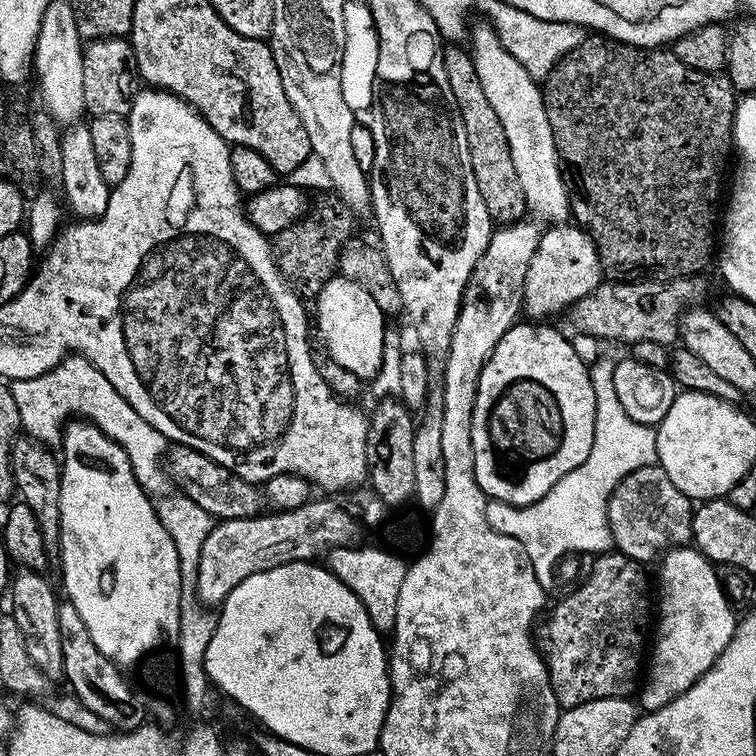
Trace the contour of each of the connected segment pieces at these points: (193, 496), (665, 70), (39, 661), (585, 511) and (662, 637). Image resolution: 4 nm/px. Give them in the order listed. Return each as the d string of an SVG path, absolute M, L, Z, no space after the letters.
M172 444L167 449L166 471L168 479L183 496L196 502L202 510L206 510L206 514L217 521L245 520L251 516L261 515L262 492L253 481L226 470L226 466L214 462L214 458L206 458L206 454L190 446Z
M588 34L581 45L576 49L570 50L563 59L557 63L550 70L547 77L542 81L542 91L544 93L544 105L546 106L546 118L550 118L550 130L554 134L554 146L556 153L560 156L560 163L566 169L566 180L570 185L570 212L574 217L575 223L583 228L592 241L596 244L596 249L600 254L600 267L605 277L611 278L613 281L638 281L638 280L672 280L678 279L681 276L695 276L703 273L708 263L713 260L718 252L718 212L716 216L716 207L721 207L722 196L720 200L720 191L725 191L726 184L724 180L724 171L728 168L728 155L731 157L734 152L734 145L732 143L732 117L736 110L736 102L738 93L732 87L731 80L724 74L713 74L710 72L699 72L690 66L686 66L682 62L678 62L678 58L667 47L661 46L658 48L639 48L633 44L623 44L620 40L611 40L609 36L601 36L599 34Z
M20 570L13 575L10 585L12 608L10 614L22 630L22 639L26 641L26 651L35 664L44 671L49 681L64 680L62 666L62 638L58 635L58 606L61 601L56 597L50 581L36 570Z
M601 358L590 366L590 382L596 391L596 429L594 430L594 446L590 446L590 455L586 457L586 462L566 478L562 478L551 490L538 502L527 504L519 508L506 502L489 500L486 506L486 518L494 530L498 530L507 536L518 538L518 542L524 544L526 554L532 563L531 575L536 576L536 580L542 587L548 588L552 584L552 571L556 568L556 563L563 556L568 556L571 552L592 552L591 554L603 554L613 547L610 526L608 525L608 499L610 494L634 470L638 470L647 464L657 463L656 458L656 428L650 424L634 422L626 410L622 410L622 402L618 402L618 394L614 394L614 370L615 363L610 359Z
M695 547L670 548L663 553L659 564L660 617L654 620L656 641L653 644L651 641L646 675L638 688L638 704L644 712L658 710L690 690L702 674L711 670L722 650L726 650L738 623L738 616L732 613L733 605L722 594L716 568Z

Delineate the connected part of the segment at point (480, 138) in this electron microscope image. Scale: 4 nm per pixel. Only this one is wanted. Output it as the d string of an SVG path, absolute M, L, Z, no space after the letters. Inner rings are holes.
M448 46L443 49L446 79L458 102L462 114L462 130L466 130L466 146L470 146L470 166L474 166L474 182L478 182L478 194L486 202L486 210L493 221L501 225L510 224L521 219L526 212L524 191L518 182L518 170L514 170L514 158L510 158L510 142L506 142L506 130L502 130L502 121L498 113L490 106L482 82L478 82L472 53L464 46Z

